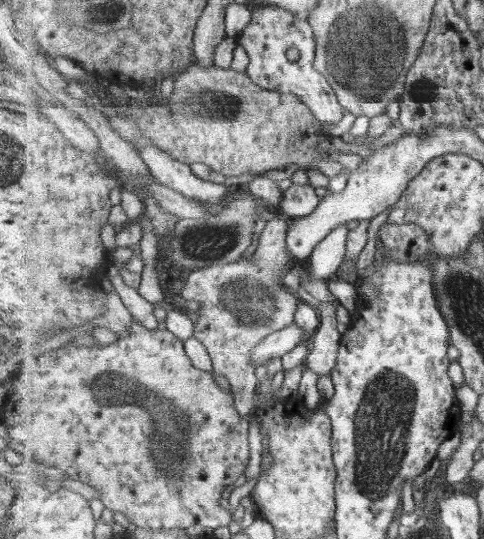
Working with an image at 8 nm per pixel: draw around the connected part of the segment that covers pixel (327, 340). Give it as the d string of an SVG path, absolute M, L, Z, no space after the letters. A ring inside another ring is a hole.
M335 299L333 304L319 303L320 326L311 339L312 350L305 359L304 367L310 369L317 376L331 376L337 367L339 348L342 336L337 331L337 306Z

